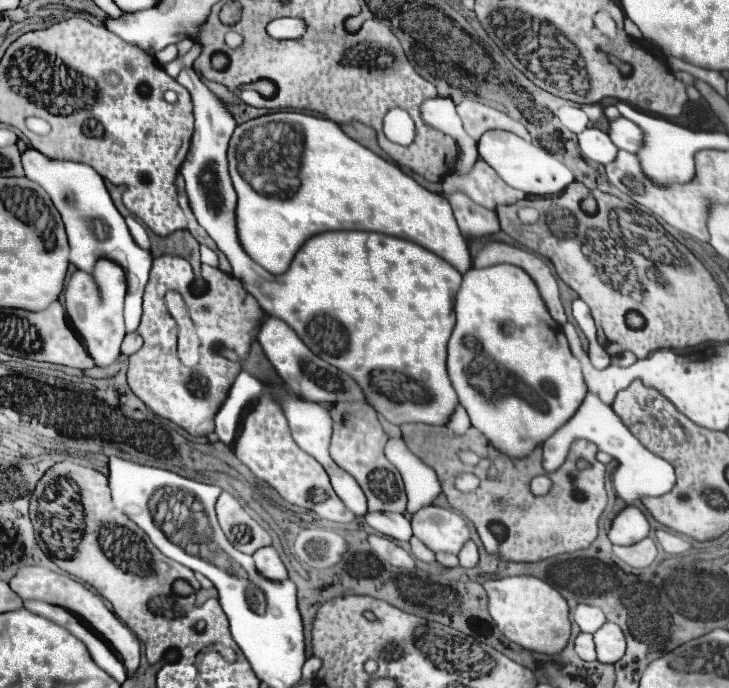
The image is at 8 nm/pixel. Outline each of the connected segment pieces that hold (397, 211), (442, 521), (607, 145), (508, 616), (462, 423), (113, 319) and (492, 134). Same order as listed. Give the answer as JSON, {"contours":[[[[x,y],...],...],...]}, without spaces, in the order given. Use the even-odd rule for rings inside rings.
{"contours":[[[[277,112],[271,116],[283,122],[301,124],[303,128],[305,140],[299,170],[301,186],[289,198],[255,192],[237,172],[235,150],[243,134],[249,130],[237,126],[237,136],[231,138],[227,158],[229,174],[239,196],[235,210],[237,236],[239,244],[251,260],[255,260],[271,274],[283,274],[289,268],[295,252],[313,234],[327,230],[371,230],[417,242],[461,272],[467,272],[471,268],[469,246],[457,228],[447,196],[425,190],[399,166],[379,158],[377,154],[349,138],[333,120],[301,112]]],[[[425,506],[411,518],[413,534],[433,552],[457,554],[469,540],[469,528],[465,518],[449,508]]],[[[585,128],[579,134],[579,146],[587,160],[593,160],[599,164],[609,164],[617,156],[617,146],[611,142],[607,132],[599,128]]],[[[511,576],[485,580],[483,588],[489,596],[491,618],[511,642],[541,654],[557,654],[567,646],[571,636],[569,608],[565,598],[553,586],[535,576]]],[[[461,404],[451,414],[451,418],[447,422],[447,428],[449,428],[449,436],[461,436],[471,428],[471,420],[469,420],[469,416],[467,416],[467,412]]],[[[101,258],[93,272],[77,270],[65,288],[65,308],[75,326],[83,336],[89,354],[97,366],[109,366],[119,356],[119,346],[125,336],[123,324],[123,298],[125,298],[125,272],[119,264]]],[[[489,130],[479,140],[479,156],[513,188],[523,190],[525,194],[533,196],[547,196],[547,194],[559,194],[565,190],[567,184],[571,184],[575,178],[571,170],[561,164],[551,152],[547,152],[541,146],[535,146],[511,132],[503,130]]]]}

